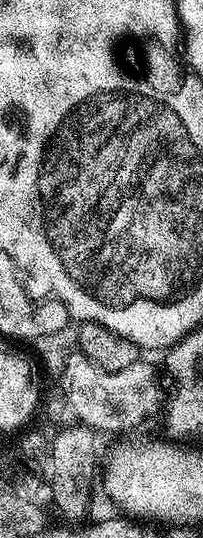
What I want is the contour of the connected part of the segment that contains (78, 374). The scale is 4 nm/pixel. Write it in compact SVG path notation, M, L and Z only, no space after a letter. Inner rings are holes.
M75 352L65 362L63 370L59 371L60 386L63 395L72 398L73 405L79 405L85 417L96 424L99 432L119 435L121 432L131 432L148 418L155 419L162 410L159 402L160 390L156 387L156 374L152 366L145 360L130 364L130 368L110 372L97 371L95 365L79 352ZM80 384L87 386L86 391L80 390Z

